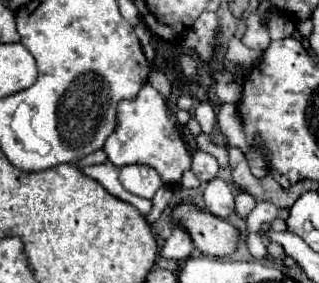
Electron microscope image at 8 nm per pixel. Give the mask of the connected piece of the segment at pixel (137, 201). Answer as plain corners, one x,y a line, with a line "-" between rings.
103,163
103,165
89,165
83,169
83,175
87,175
89,179
95,179
97,183
101,183
111,195
119,197
121,201
127,201
131,205
135,205
139,209
141,215
147,215
151,211
151,201
141,199
133,193
129,193
121,181
119,181
119,169
113,163

